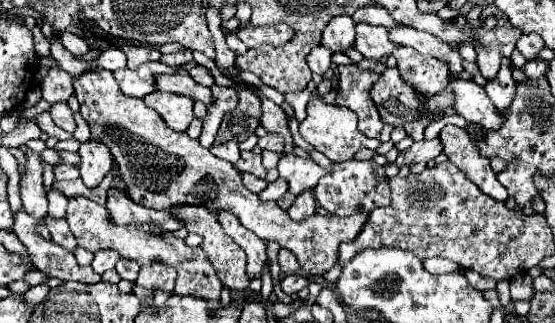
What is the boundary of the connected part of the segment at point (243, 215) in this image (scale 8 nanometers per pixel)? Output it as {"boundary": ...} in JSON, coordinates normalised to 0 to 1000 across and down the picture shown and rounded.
{"boundary":[[[162,220],[144,232],[133,245],[133,288],[144,313],[144,350],[162,393],[162,430],[195,449],[205,511],[216,529],[213,542],[227,573],[227,598],[249,635],[295,653],[321,635],[364,635],[382,659],[411,647],[472,746],[494,746],[508,771],[530,783],[537,820],[555,858],[573,858],[595,839],[609,814],[613,752],[634,746],[663,678],[663,666],[652,659],[620,678],[566,659],[544,684],[526,684],[497,622],[472,622],[461,598],[447,591],[436,567],[436,542],[418,505],[386,486],[357,443],[357,430],[306,406],[299,381],[285,368],[285,350],[263,331],[259,307],[220,294],[198,220]]]}

